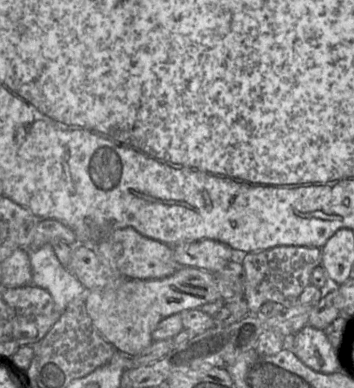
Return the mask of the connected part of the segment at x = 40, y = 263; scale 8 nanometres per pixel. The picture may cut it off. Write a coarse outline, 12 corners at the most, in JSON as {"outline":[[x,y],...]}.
{"outline":[[50,243],[28,251],[32,284],[63,313],[90,291],[60,263]]}

